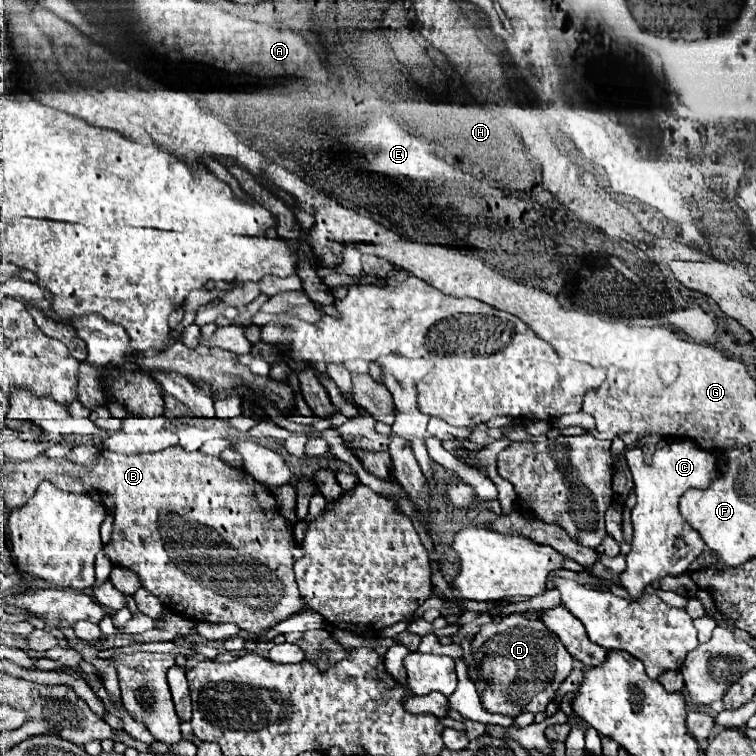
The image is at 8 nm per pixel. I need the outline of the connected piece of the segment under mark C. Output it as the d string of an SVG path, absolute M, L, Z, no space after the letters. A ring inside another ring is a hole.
M680 440L680 442L668 442L660 446L654 452L652 464L646 464L642 460L642 450L638 446L626 450L628 468L634 478L634 492L636 492L636 508L632 510L632 524L634 524L634 540L632 550L626 556L626 570L620 574L622 586L630 592L632 600L640 598L644 588L650 586L656 580L662 580L664 576L680 576L688 570L690 562L694 562L702 550L704 540L698 536L698 532L682 520L678 510L680 496L690 488L708 488L714 470L716 470L716 458L712 452L702 450L692 440ZM682 538L686 542L684 548L676 548L676 540Z

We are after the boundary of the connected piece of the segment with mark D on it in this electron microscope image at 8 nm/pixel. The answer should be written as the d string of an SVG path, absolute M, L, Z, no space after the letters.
M522 614L504 616L500 622L490 622L480 628L480 632L472 640L472 654L478 660L478 670L470 670L470 678L476 680L478 676L486 680L486 688L482 694L482 706L488 712L518 716L522 712L544 712L546 704L554 698L558 686L570 674L570 666L574 658L568 654L564 644L542 624L540 620L526 620Z

